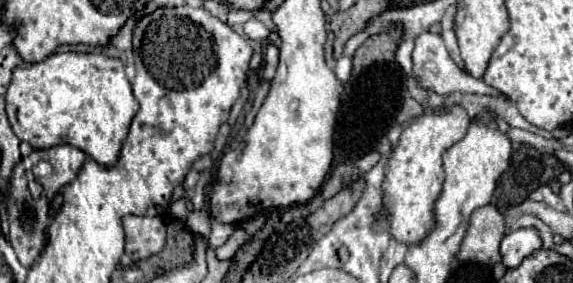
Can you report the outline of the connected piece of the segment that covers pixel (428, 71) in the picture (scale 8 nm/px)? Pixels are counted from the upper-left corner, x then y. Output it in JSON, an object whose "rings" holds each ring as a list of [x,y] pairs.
{"rings":[[[422,32],[416,42],[414,42],[414,52],[412,52],[412,60],[414,60],[414,78],[418,78],[418,82],[428,88],[434,90],[438,94],[452,94],[452,92],[474,92],[474,94],[492,94],[492,96],[502,96],[500,92],[492,90],[490,86],[486,86],[482,80],[476,80],[468,74],[464,74],[450,58],[444,40],[440,34],[432,34],[432,32]]]}

